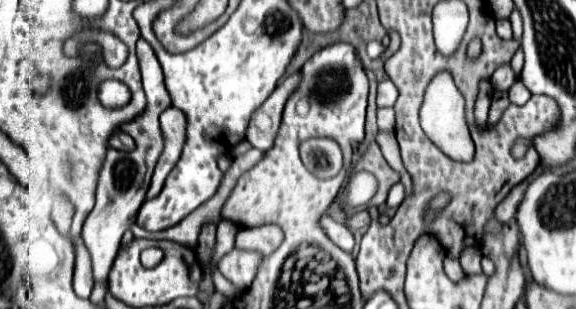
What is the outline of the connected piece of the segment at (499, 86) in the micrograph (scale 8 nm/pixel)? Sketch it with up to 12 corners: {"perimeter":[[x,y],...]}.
{"perimeter":[[500,66],[490,84],[496,92],[504,92],[514,84],[510,66]]}

